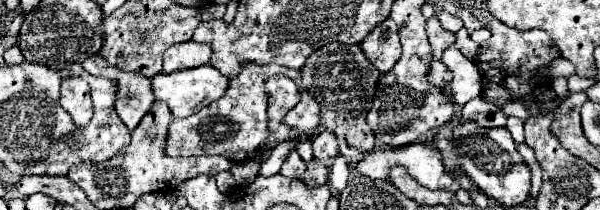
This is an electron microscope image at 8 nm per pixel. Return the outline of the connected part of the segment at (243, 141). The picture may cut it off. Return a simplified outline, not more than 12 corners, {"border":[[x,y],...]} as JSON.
{"border":[[248,64],[226,94],[174,118],[168,156],[256,158],[268,142],[264,80],[300,70]]}

